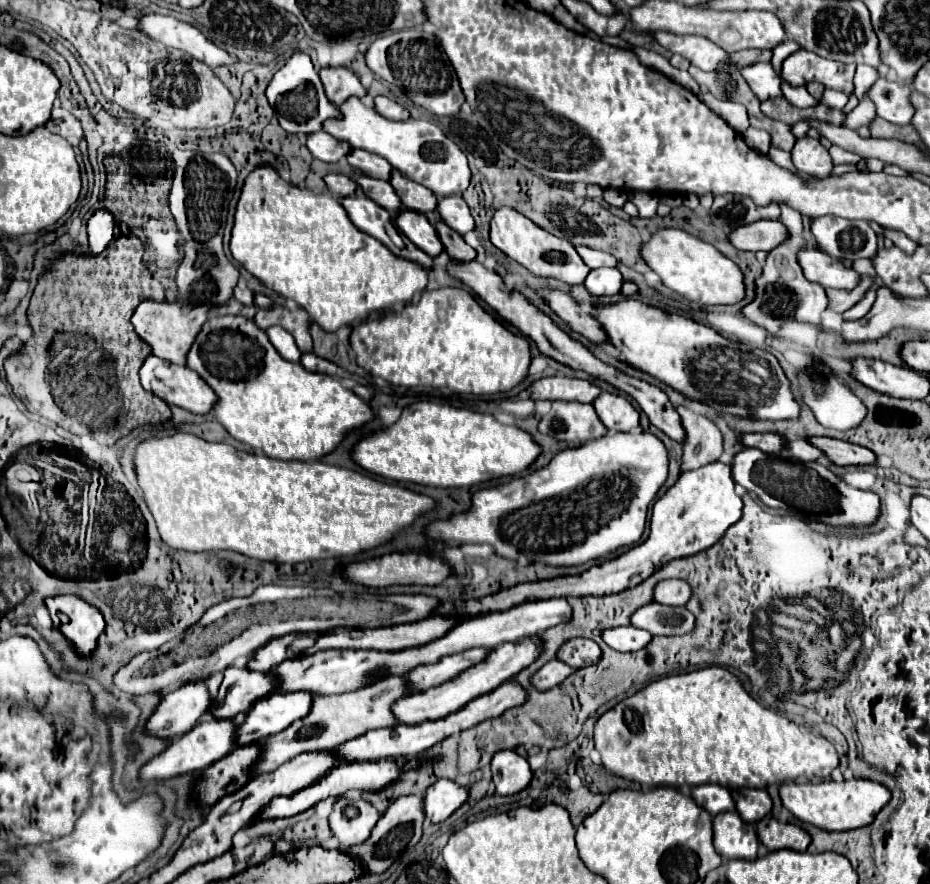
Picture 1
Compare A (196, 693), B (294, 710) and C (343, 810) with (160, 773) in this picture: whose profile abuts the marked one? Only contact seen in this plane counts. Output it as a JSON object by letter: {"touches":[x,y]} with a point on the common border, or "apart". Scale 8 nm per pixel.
{"A":{"touches":[189,729]},"B":{"touches":[234,736]},"C":"apart"}

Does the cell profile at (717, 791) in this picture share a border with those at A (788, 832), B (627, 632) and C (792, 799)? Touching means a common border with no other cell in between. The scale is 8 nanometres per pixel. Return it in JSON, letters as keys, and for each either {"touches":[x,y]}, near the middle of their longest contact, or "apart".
{"A":"apart","B":"apart","C":"apart"}

